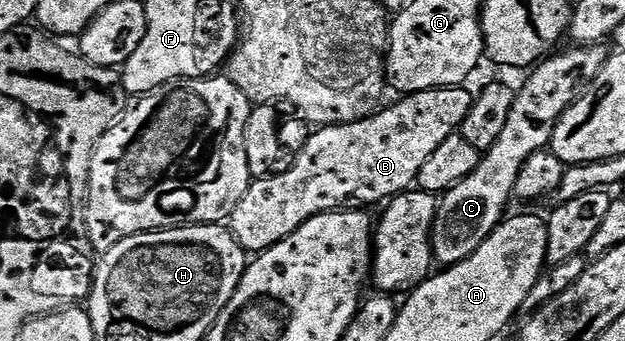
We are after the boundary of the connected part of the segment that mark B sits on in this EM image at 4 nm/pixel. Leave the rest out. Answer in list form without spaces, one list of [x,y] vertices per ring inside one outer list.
[[[465,86],[437,87],[406,93],[399,98],[402,99],[399,103],[383,106],[366,119],[337,123],[335,127],[318,127],[315,135],[301,144],[296,161],[288,170],[251,182],[248,193],[244,193],[240,205],[236,205],[228,220],[236,241],[248,253],[261,253],[300,229],[300,225],[314,215],[343,209],[370,209],[373,203],[385,204],[395,195],[411,190],[418,182],[420,169],[424,169],[424,161],[428,161],[428,157],[432,157],[432,153],[436,153],[436,149],[461,128],[464,117],[468,117],[474,95],[466,90]]]

